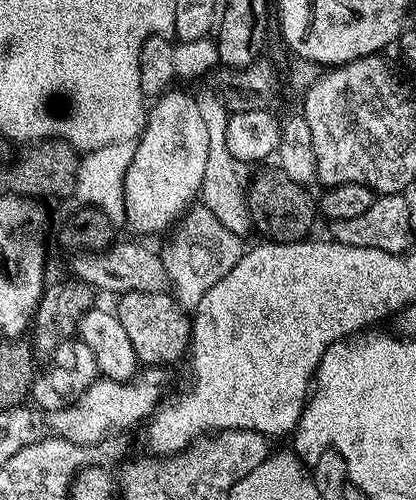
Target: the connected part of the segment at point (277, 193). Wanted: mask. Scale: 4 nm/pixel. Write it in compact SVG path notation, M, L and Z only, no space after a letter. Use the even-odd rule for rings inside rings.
M268 164L253 176L247 187L248 213L252 215L255 233L264 235L273 242L303 242L309 237L312 225L318 222L318 202L310 192L311 189L302 183L295 183L280 169L279 165Z

